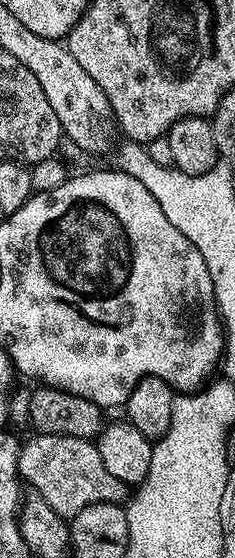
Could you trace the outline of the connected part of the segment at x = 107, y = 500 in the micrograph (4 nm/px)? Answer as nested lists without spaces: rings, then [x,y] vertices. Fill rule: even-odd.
[[[43,434],[33,437],[33,440],[25,439],[21,443],[16,464],[20,467],[23,483],[27,487],[29,484],[36,491],[33,493],[50,505],[50,510],[71,518],[91,504],[120,504],[125,499],[125,484],[106,470],[100,451],[92,440]]]

